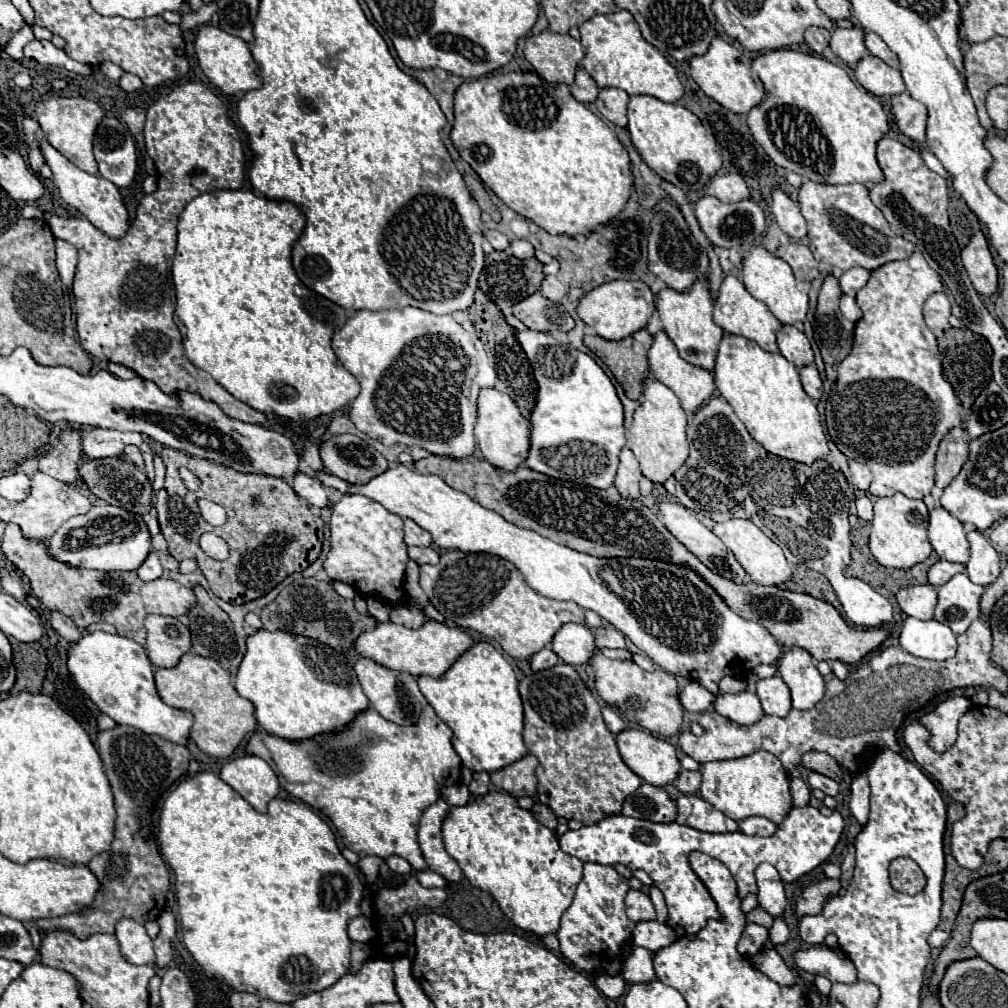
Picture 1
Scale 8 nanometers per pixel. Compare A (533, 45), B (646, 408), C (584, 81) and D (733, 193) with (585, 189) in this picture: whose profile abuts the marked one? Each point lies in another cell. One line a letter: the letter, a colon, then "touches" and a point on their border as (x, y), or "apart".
A: touches (550, 81)
B: apart
C: touches (576, 99)
D: apart

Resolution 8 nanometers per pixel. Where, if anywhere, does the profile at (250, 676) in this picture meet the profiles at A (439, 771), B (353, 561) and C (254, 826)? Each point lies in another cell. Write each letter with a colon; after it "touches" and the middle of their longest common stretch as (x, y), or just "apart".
A: touches (317, 733)
B: apart
C: apart

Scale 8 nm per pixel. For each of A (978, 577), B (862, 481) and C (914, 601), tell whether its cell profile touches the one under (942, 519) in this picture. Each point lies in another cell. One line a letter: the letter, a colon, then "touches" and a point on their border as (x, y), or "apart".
A: touches (969, 548)
B: apart
C: apart

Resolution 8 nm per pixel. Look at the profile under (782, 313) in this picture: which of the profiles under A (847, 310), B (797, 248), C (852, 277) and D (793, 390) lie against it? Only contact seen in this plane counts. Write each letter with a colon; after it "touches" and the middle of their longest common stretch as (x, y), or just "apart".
A: apart
B: touches (786, 263)
C: apart
D: apart

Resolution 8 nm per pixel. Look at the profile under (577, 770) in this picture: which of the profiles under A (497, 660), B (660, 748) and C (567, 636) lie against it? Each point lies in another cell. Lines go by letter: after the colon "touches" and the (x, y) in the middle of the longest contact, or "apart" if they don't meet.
A: touches (523, 717)
B: touches (624, 761)
C: touches (567, 663)

